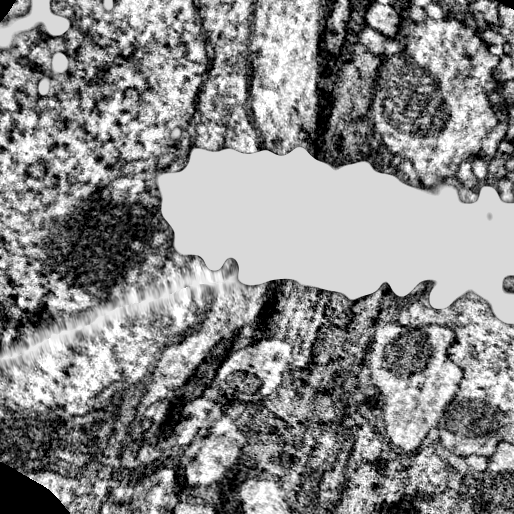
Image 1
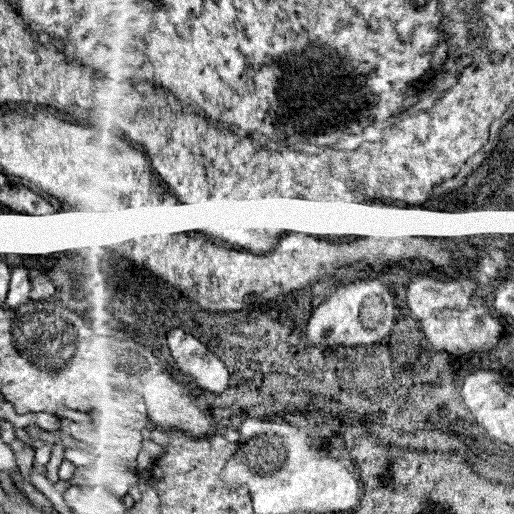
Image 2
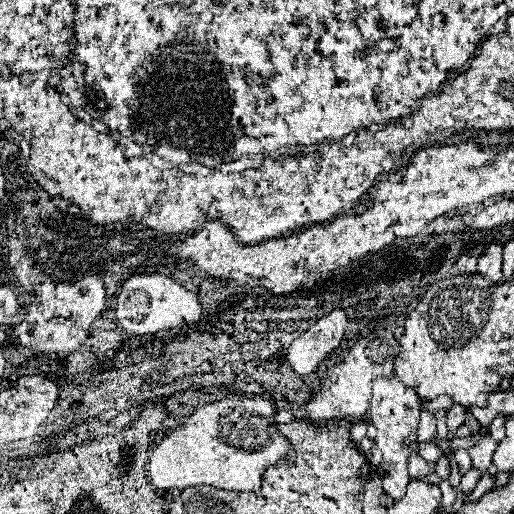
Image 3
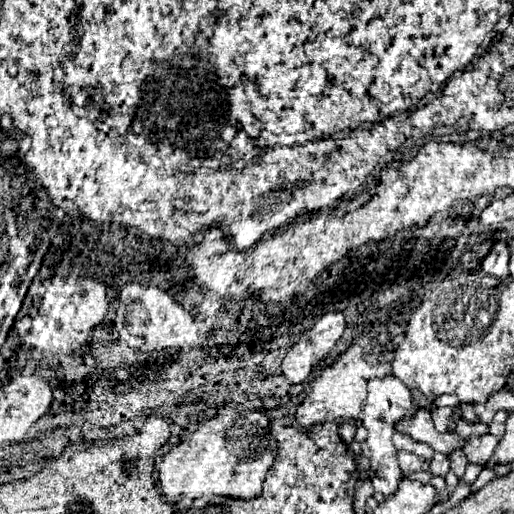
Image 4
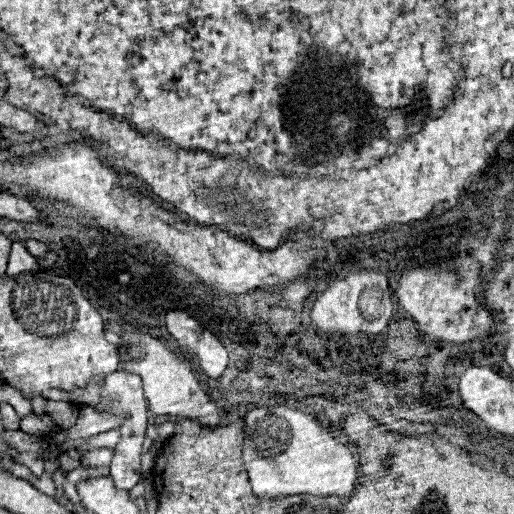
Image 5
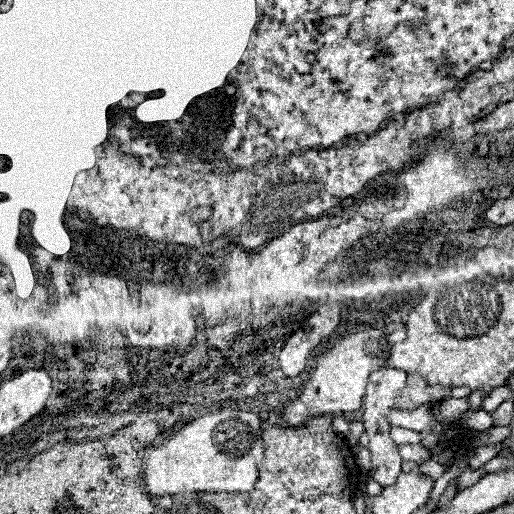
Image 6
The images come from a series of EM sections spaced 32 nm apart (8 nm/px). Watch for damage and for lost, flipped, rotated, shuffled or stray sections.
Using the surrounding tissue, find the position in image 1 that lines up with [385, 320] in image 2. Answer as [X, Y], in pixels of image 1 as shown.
[242, 393]

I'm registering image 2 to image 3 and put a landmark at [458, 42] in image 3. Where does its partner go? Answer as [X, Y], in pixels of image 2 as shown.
[38, 11]

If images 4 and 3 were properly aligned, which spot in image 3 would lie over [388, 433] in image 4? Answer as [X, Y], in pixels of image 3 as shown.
[394, 433]

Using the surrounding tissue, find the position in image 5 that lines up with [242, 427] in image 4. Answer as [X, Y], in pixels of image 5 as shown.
[270, 424]

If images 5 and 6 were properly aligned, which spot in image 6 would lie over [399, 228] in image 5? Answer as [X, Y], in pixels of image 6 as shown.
[124, 234]

